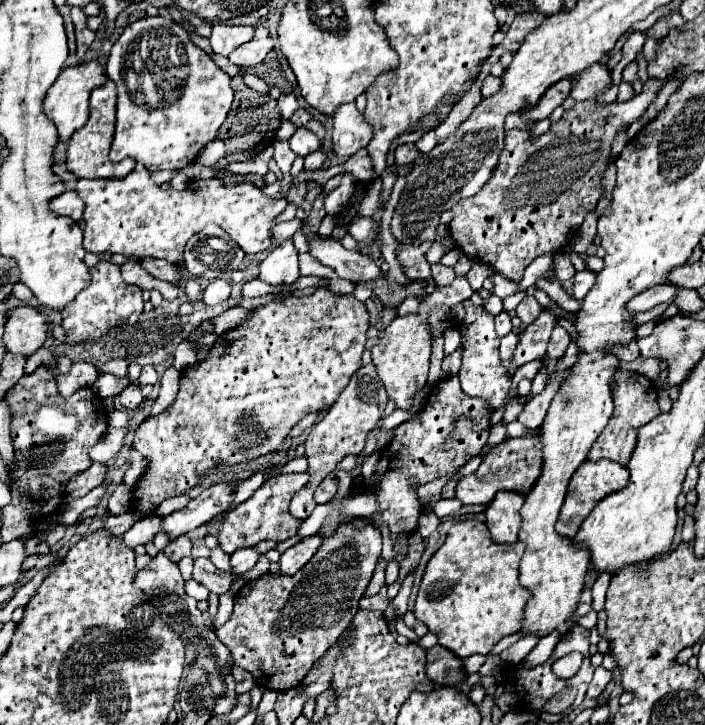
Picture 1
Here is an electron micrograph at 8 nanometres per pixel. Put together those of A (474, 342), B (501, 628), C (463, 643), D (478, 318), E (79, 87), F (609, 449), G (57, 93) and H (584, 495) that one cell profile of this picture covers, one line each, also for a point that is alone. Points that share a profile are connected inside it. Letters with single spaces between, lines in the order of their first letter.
A D
B C
E G
F
H

